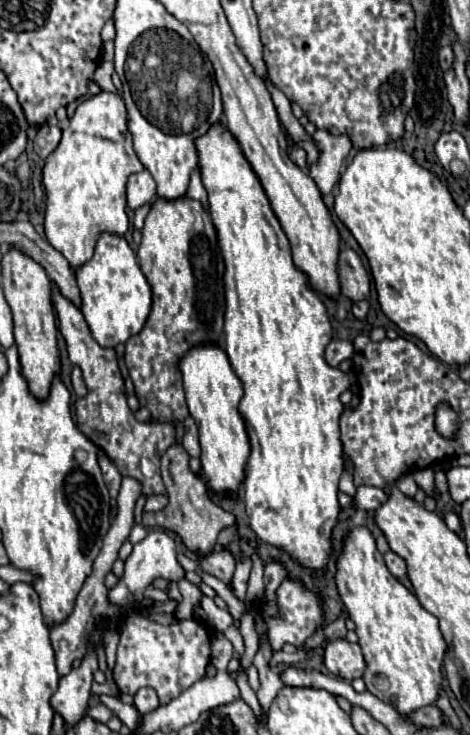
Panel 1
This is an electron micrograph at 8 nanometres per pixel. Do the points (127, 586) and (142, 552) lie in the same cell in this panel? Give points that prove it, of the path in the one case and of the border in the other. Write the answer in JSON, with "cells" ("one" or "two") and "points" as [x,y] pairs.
{"cells":"one","points":[[131,573]]}

